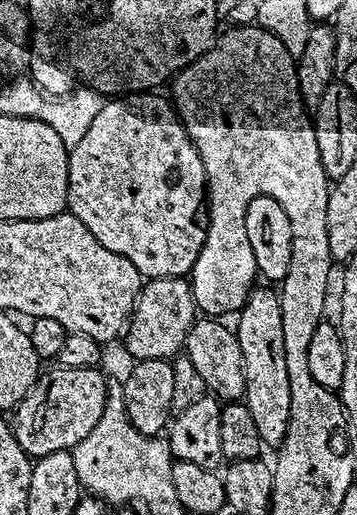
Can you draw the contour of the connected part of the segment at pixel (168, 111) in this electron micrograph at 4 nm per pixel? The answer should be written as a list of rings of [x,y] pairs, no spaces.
[[[126,93],[121,97],[114,97],[111,101],[103,102],[100,113],[96,113],[92,125],[88,125],[88,133],[84,133],[84,137],[75,147],[69,148],[68,154],[68,197],[66,205],[69,214],[75,215],[84,225],[84,229],[88,229],[88,233],[92,233],[92,237],[96,237],[96,241],[100,241],[100,245],[104,245],[104,249],[112,249],[112,253],[120,253],[120,257],[128,257],[128,261],[132,261],[132,265],[136,265],[136,269],[146,279],[159,279],[160,277],[172,277],[180,275],[189,276],[190,271],[194,268],[196,257],[200,253],[200,249],[206,240],[206,228],[200,222],[198,223],[198,214],[203,214],[204,204],[206,203],[206,174],[204,173],[204,161],[200,161],[200,153],[196,149],[196,145],[191,141],[190,134],[186,132],[186,128],[182,126],[182,120],[171,100],[166,99],[162,93]]]

